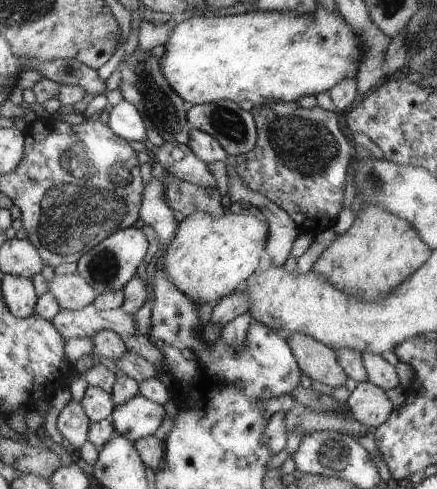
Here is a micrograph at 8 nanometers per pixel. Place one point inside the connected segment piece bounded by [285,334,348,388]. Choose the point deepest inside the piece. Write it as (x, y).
(319, 362)

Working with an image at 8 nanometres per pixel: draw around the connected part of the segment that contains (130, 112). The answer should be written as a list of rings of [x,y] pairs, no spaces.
[[[122,100],[116,106],[110,106],[108,110],[110,114],[109,126],[114,134],[128,142],[132,140],[144,142],[148,138],[147,128],[134,104]]]

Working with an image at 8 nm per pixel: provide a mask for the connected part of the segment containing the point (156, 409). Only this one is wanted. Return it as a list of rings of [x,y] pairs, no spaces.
[[[138,395],[115,406],[111,422],[118,435],[136,442],[154,436],[166,417],[164,406]]]

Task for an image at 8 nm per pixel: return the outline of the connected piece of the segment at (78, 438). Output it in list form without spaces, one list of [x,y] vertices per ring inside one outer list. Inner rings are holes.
[[[72,401],[62,408],[58,416],[58,430],[67,440],[68,447],[76,452],[88,440],[88,428],[90,428],[90,420],[84,413],[84,408],[80,402]]]

